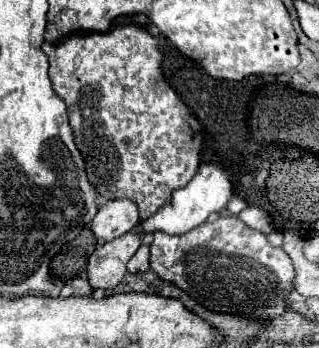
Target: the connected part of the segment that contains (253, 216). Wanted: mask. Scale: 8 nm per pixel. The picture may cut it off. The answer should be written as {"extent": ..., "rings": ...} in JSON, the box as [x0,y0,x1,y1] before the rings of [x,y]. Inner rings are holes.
{"extent":[239,206,271,234],"rings":[[[247,206],[247,208],[239,214],[239,218],[241,218],[247,226],[251,226],[251,228],[255,228],[255,230],[263,232],[263,234],[271,232],[271,222],[269,222],[269,216],[267,216],[261,208]]]}

